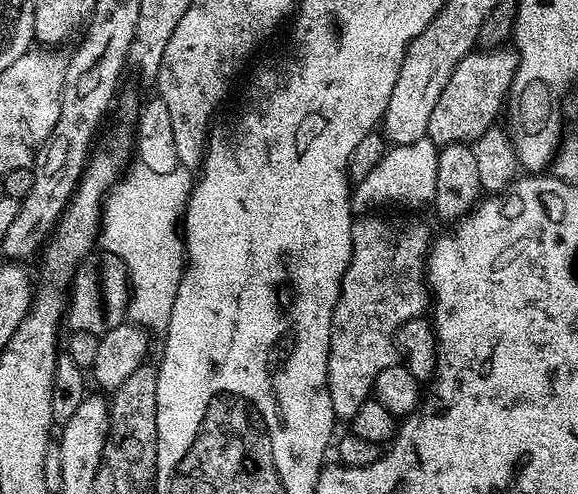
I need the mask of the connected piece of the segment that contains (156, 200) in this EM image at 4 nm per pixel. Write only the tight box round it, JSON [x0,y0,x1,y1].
[101,162,193,332]

